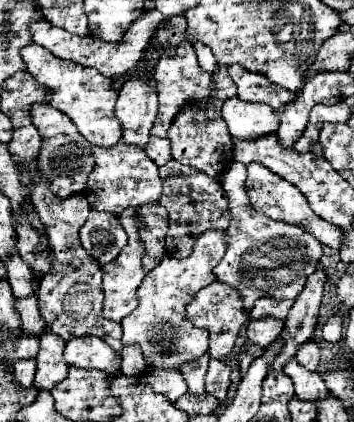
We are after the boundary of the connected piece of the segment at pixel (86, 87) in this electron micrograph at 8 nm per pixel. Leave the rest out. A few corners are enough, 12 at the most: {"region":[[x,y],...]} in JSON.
{"region":[[21,50],[87,142],[111,148],[123,128],[113,82],[95,68]]}

